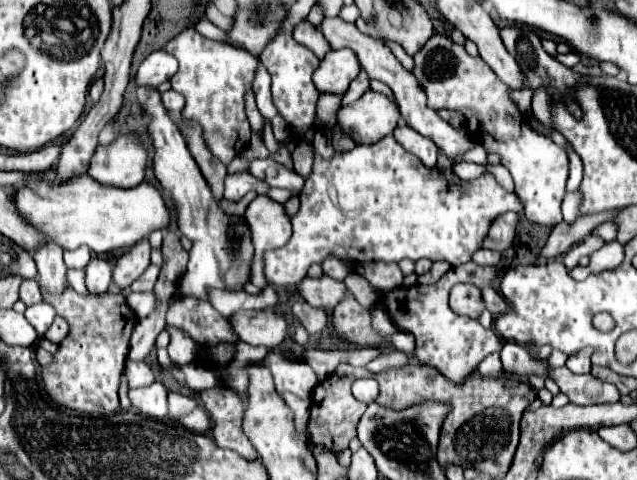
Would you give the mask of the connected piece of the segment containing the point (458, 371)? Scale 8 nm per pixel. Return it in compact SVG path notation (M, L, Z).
M465 263L459 267L451 267L437 283L433 285L413 285L413 287L399 287L391 291L383 291L379 303L385 311L393 311L395 326L401 331L413 333L417 347L415 359L423 365L431 365L437 369L447 381L455 385L465 383L469 375L477 369L477 365L493 351L501 349L501 337L493 329L485 329L479 321L461 317L451 311L449 307L449 291L457 283L471 283L482 289L487 283L493 283L499 275L499 267L483 267L477 263Z

